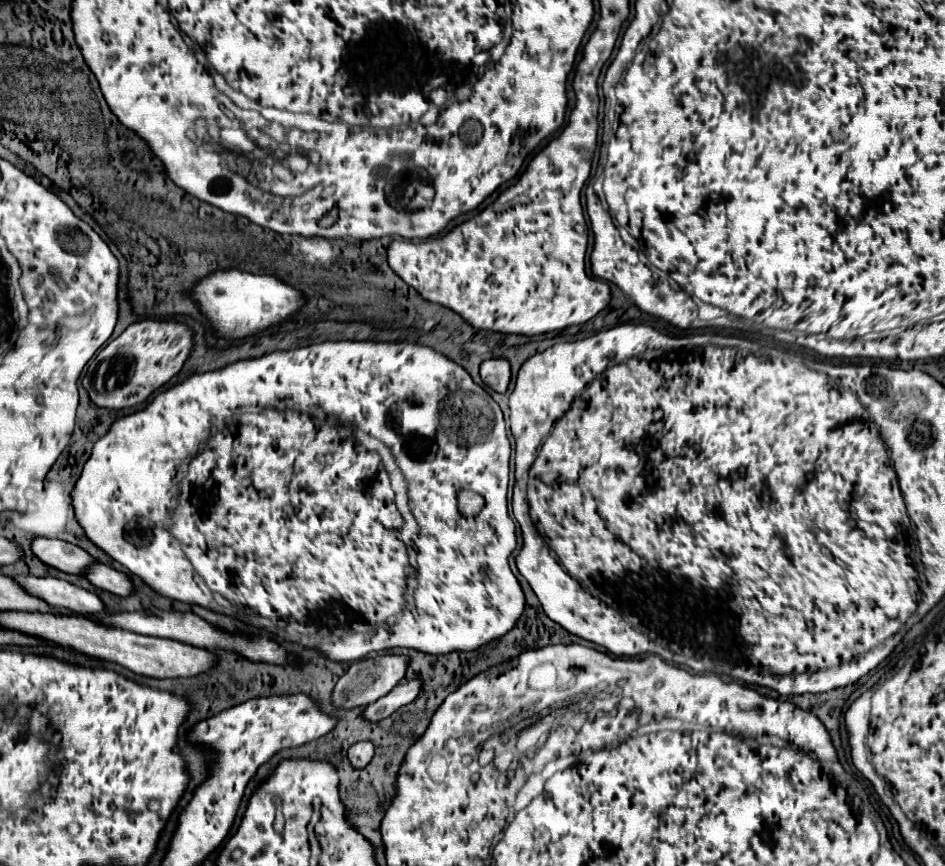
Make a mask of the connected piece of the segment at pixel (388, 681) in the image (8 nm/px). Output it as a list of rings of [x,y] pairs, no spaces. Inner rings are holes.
[[[384,653],[378,657],[366,657],[362,661],[352,663],[350,669],[340,677],[340,681],[334,687],[334,693],[332,693],[334,705],[344,707],[344,709],[352,709],[352,707],[362,707],[362,705],[374,703],[376,699],[390,693],[406,677],[406,669],[410,665],[408,661],[410,661],[408,655]]]

